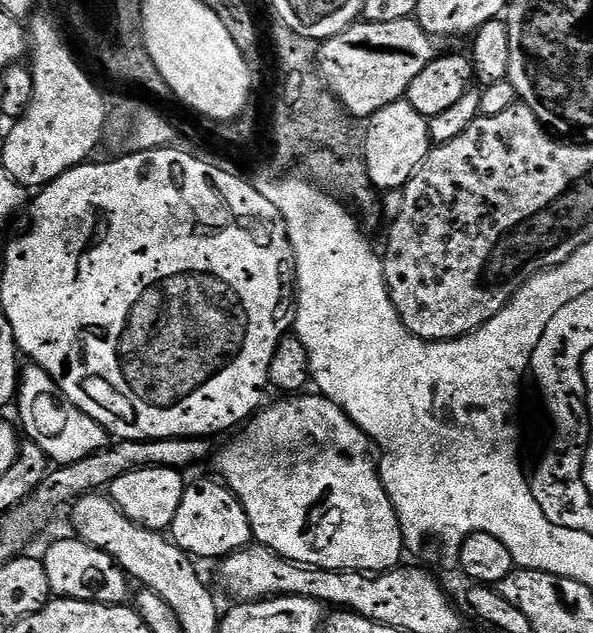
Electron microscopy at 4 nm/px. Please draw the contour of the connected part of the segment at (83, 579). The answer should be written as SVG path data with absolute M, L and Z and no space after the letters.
M75 536L67 537L61 542L54 543L45 554L42 554L53 595L83 602L97 602L103 606L125 605L129 601L130 579L121 570L120 565L106 552L80 541Z

